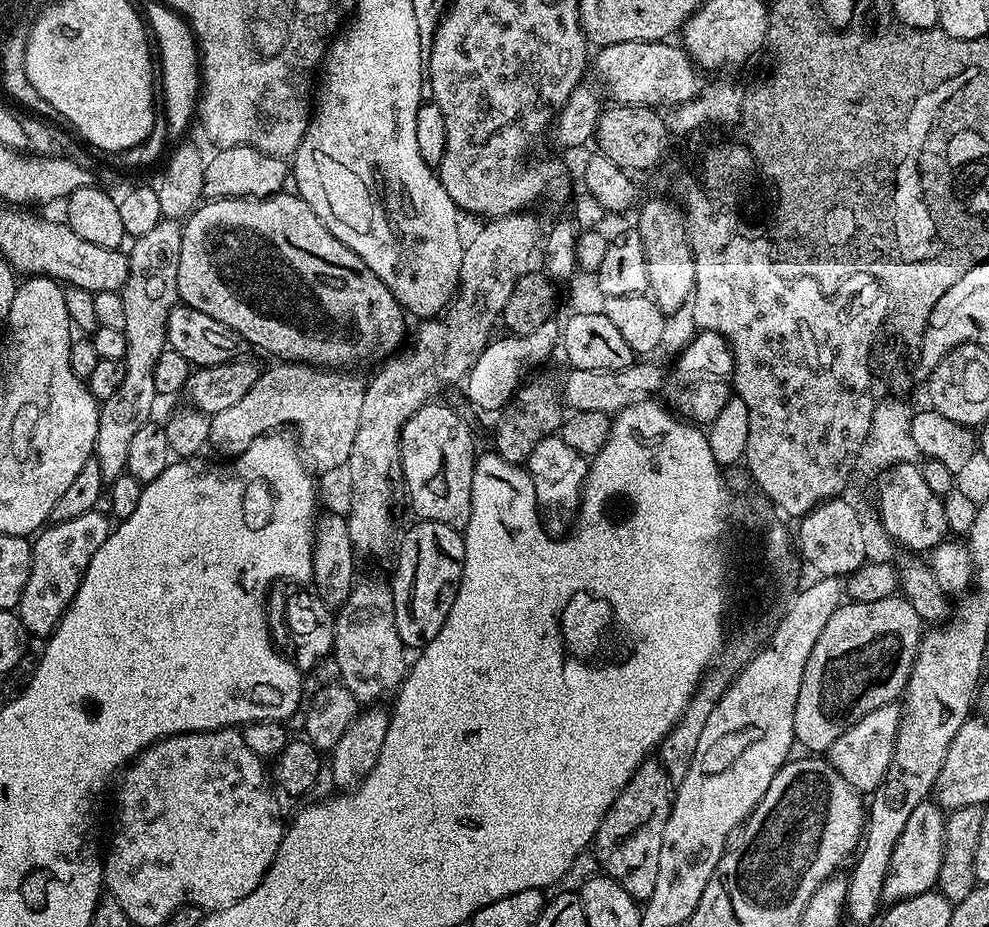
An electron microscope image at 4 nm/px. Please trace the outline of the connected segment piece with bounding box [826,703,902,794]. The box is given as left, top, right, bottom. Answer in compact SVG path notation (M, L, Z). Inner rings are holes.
M899 703L878 706L870 714L866 714L838 742L834 742L828 748L826 759L828 763L854 786L861 794L871 794L876 791L878 785L886 778L886 770L894 758L894 744L898 738L898 728L900 726L900 713L902 711Z

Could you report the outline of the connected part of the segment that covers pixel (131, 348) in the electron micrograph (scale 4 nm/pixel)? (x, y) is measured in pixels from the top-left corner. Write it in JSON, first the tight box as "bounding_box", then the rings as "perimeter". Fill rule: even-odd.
{"bounding_box":[94,219,182,482],"perimeter":[[[162,219],[150,234],[135,237],[133,248],[128,252],[128,277],[122,289],[122,307],[125,314],[124,337],[126,338],[126,354],[124,355],[124,377],[116,390],[100,404],[98,418],[98,438],[94,459],[98,462],[98,470],[102,470],[105,482],[111,482],[126,472],[126,458],[130,454],[130,441],[134,434],[142,430],[144,424],[153,419],[152,407],[158,401],[154,370],[158,358],[166,351],[168,335],[168,315],[177,307],[180,295],[178,294],[178,254],[182,254],[182,228],[175,220]]]}

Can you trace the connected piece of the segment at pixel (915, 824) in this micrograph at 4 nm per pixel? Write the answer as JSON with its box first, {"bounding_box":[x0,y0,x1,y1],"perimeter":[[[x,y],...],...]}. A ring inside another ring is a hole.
{"bounding_box":[882,799,946,905],"perimeter":[[[931,799],[924,800],[914,810],[914,814],[910,814],[906,827],[898,838],[898,846],[894,846],[894,854],[890,856],[890,866],[886,870],[886,882],[882,886],[885,905],[894,905],[900,900],[914,898],[914,894],[926,894],[936,888],[946,842],[945,819],[945,809]]]}

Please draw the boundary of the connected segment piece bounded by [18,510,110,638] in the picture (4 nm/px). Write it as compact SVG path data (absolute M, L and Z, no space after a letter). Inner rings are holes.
M93 510L78 518L57 520L32 540L30 578L26 578L26 590L22 590L18 615L24 629L33 637L51 636L64 611L72 605L74 594L78 594L78 586L86 574L86 566L90 566L90 558L94 558L94 550L98 550L108 537L110 523L105 516L100 510Z

